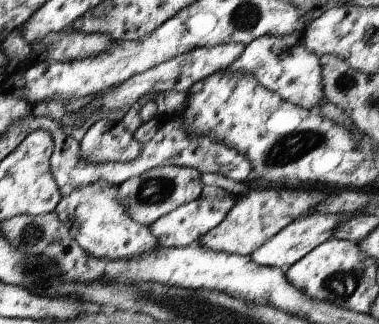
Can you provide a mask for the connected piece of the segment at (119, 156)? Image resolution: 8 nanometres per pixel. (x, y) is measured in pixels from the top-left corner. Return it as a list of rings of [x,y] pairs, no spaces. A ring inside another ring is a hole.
[[[98,120],[89,127],[78,143],[79,158],[89,164],[129,162],[139,156],[141,144],[123,128],[122,120]]]

